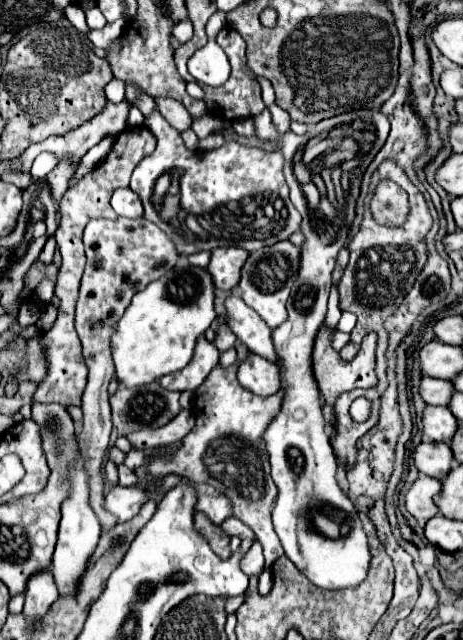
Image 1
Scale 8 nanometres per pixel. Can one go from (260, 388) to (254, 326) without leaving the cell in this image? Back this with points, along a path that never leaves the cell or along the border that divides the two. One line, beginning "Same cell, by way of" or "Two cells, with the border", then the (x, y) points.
Two cells, with the border (249, 353), (257, 354), (258, 356), (261, 356), (262, 358), (269, 360), (270, 362), (279, 363)

